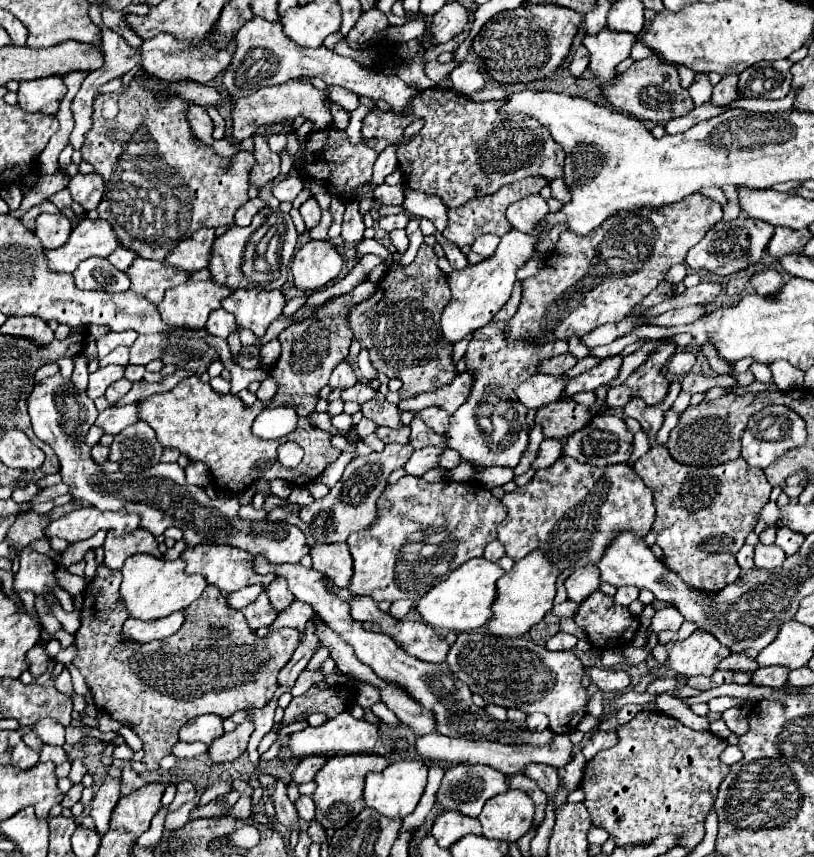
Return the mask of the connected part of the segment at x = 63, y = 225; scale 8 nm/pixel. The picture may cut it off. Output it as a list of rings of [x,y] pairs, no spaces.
[[[41,214],[35,222],[35,232],[47,250],[61,248],[71,236],[71,222],[65,214]]]

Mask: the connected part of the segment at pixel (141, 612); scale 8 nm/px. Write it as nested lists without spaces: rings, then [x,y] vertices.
[[[133,554],[125,560],[121,574],[121,588],[119,588],[119,602],[127,608],[127,612],[137,620],[159,620],[173,612],[187,608],[193,600],[201,596],[207,582],[201,574],[185,574],[185,562],[181,558],[169,562],[163,558],[155,558],[151,554]]]

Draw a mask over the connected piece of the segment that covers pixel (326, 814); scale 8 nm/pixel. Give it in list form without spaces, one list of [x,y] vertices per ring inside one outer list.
[[[335,754],[327,758],[325,766],[315,774],[317,790],[311,796],[317,804],[315,820],[327,830],[337,830],[349,824],[349,820],[353,820],[365,808],[363,782],[367,772],[381,772],[383,768],[387,768],[387,764],[387,758],[377,754]]]

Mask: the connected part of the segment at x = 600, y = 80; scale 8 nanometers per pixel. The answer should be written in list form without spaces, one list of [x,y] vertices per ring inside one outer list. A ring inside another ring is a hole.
[[[603,28],[597,36],[585,36],[583,46],[591,52],[589,70],[595,74],[593,84],[597,88],[603,88],[605,84],[617,82],[617,64],[621,64],[631,54],[631,46],[635,42],[633,34],[627,32],[611,32],[609,28]]]

